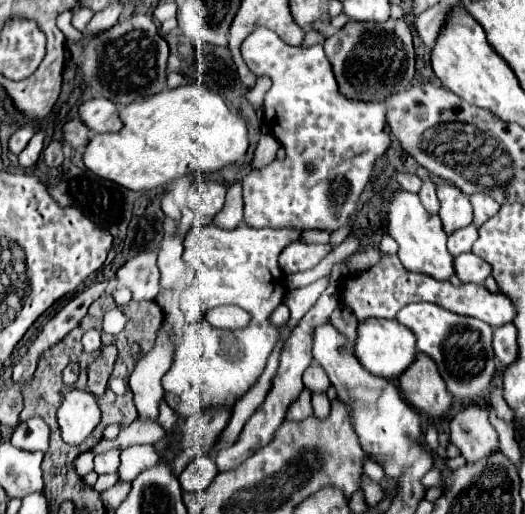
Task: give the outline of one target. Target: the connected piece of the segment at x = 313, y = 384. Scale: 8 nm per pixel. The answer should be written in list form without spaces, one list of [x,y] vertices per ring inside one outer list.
[[[310,364],[308,370],[304,372],[304,386],[310,392],[326,392],[330,386],[330,380],[328,380],[326,372],[322,372],[322,368],[318,368],[318,364]]]

